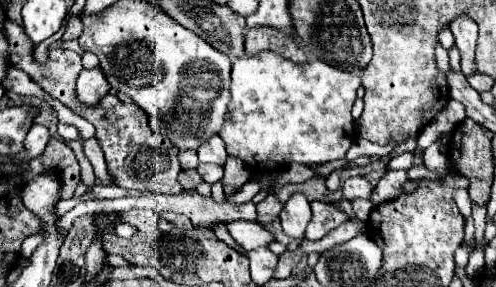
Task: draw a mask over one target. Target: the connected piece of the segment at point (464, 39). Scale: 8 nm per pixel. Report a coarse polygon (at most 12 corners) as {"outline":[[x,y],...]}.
{"outline":[[470,16],[450,22],[462,72],[474,74],[478,26]]}

